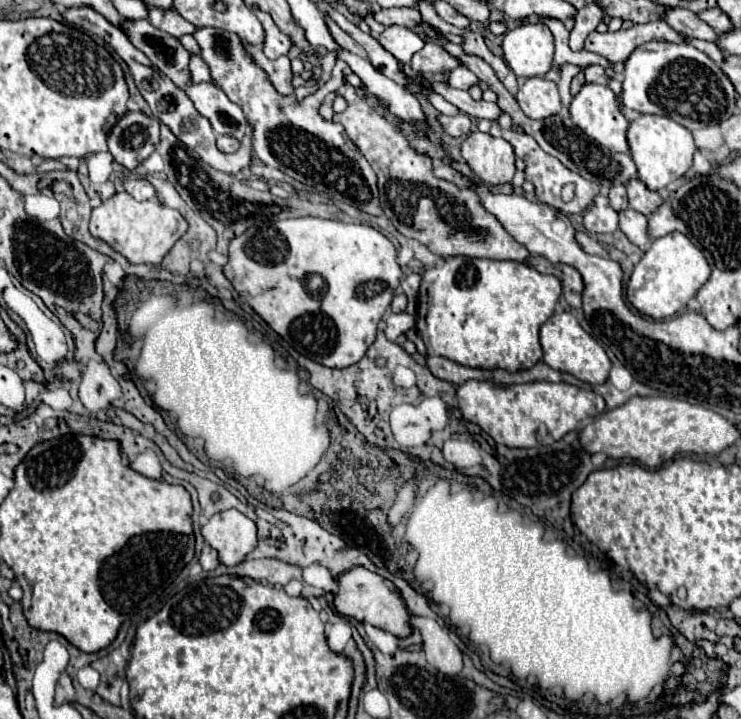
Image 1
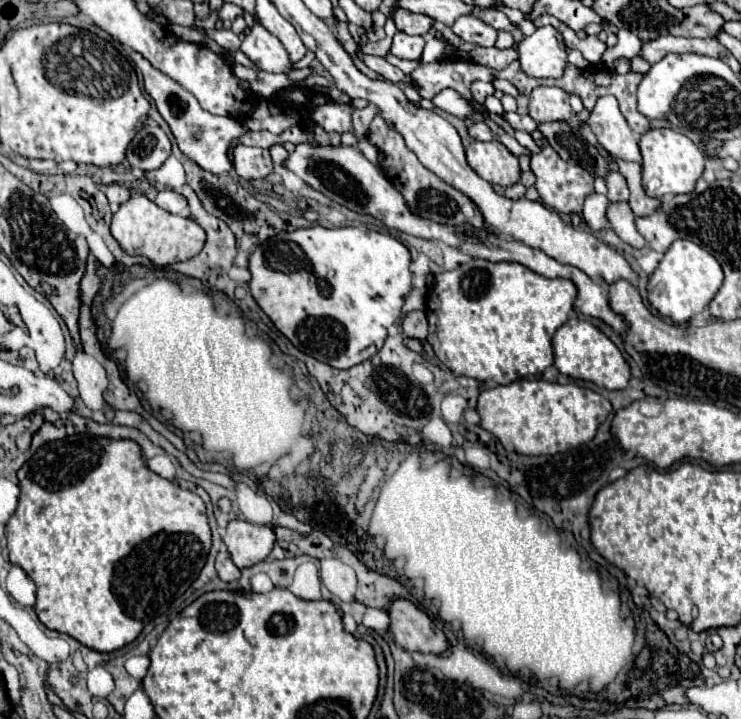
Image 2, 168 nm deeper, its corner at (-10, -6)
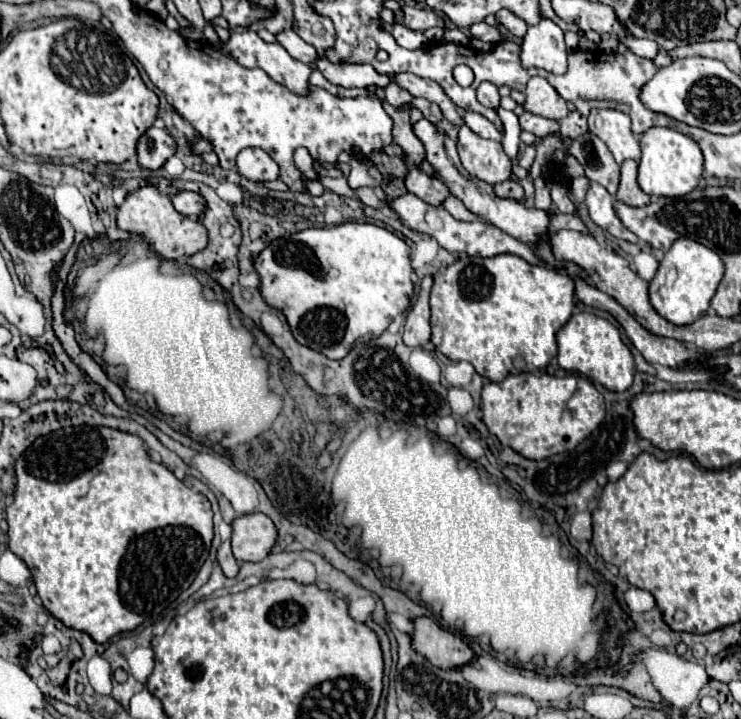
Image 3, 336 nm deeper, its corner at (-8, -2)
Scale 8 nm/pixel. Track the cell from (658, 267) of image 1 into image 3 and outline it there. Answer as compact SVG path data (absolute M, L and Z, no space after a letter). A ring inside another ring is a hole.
M678 239L666 251L664 259L660 261L658 273L650 281L650 303L652 307L670 323L674 325L688 325L694 323L700 315L704 315L710 307L710 299L724 275L722 259L692 239Z

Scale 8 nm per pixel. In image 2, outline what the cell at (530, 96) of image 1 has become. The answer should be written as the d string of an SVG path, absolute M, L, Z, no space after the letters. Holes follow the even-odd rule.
M536 87L530 93L528 109L530 109L530 117L536 123L570 121L570 117L574 115L568 93L562 91L560 87Z

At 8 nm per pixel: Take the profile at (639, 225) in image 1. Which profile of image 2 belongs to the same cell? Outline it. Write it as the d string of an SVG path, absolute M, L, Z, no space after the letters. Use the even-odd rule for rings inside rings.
M610 203L608 221L624 243L638 247L638 249L642 249L646 245L644 237L636 229L636 215L628 203Z

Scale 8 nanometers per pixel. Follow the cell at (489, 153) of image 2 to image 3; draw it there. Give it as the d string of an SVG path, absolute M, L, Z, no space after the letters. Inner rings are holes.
M468 125L460 127L456 143L462 167L476 179L496 185L512 175L510 157L502 151L498 141L484 139L476 135Z

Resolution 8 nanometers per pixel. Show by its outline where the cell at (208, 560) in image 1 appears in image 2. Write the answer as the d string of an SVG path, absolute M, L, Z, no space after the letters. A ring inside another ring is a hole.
M222 549L218 553L218 557L216 557L216 573L226 583L228 581L236 581L240 577L240 569L232 563L232 559L230 559L230 555L228 555L226 549Z

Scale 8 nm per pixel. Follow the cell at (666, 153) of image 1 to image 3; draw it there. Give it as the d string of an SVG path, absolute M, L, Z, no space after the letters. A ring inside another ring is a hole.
M652 127L640 137L642 159L638 165L640 189L648 195L682 197L696 189L704 173L704 157L700 147L688 137L668 127Z

